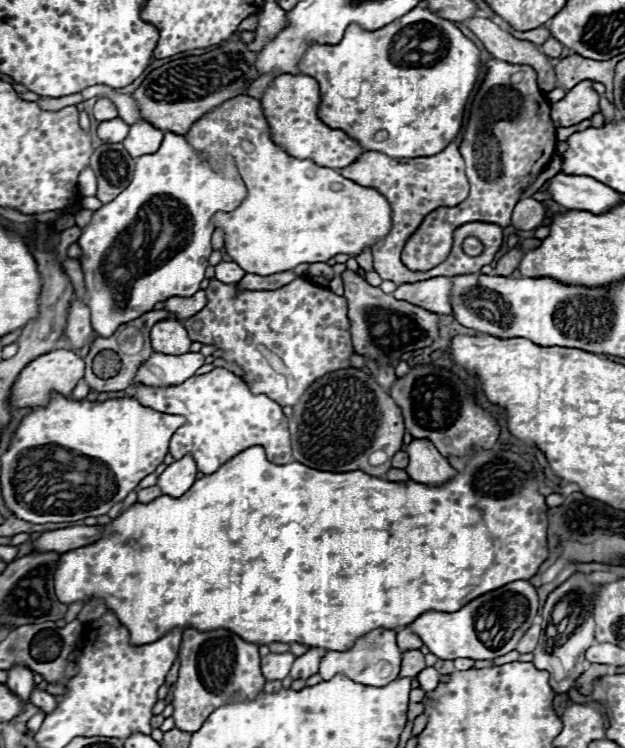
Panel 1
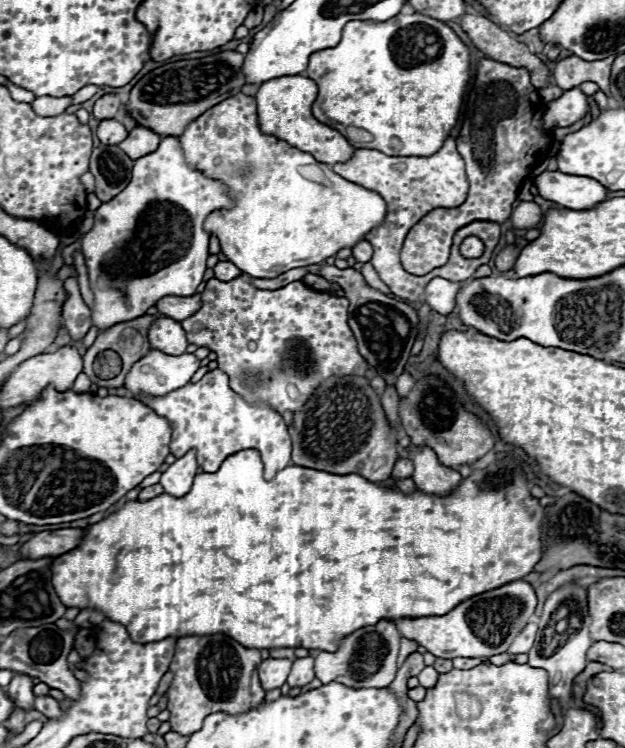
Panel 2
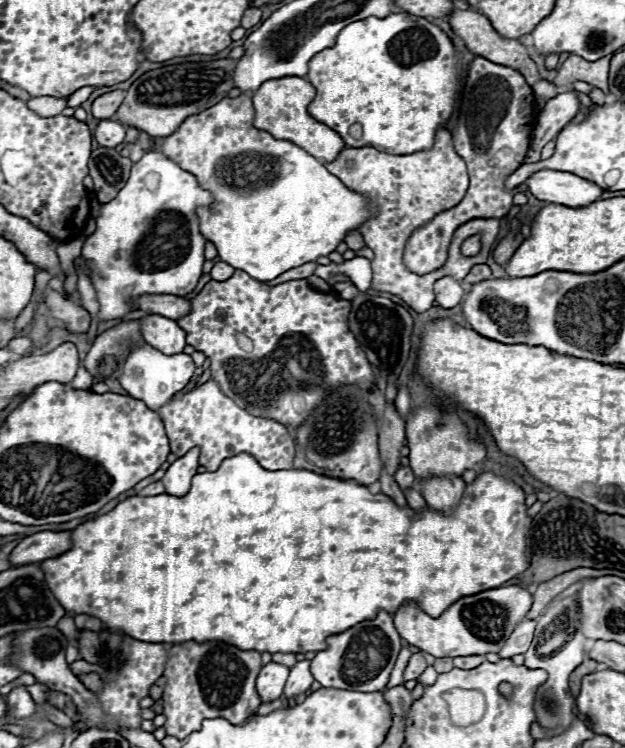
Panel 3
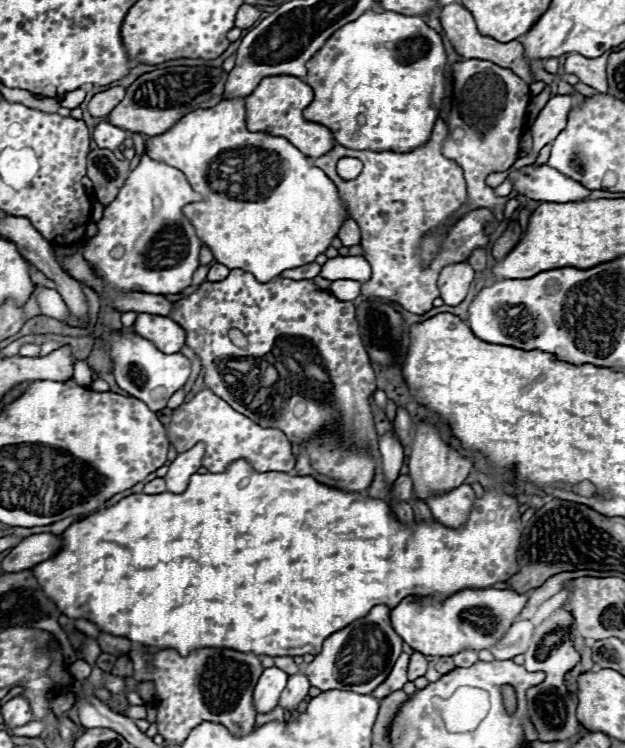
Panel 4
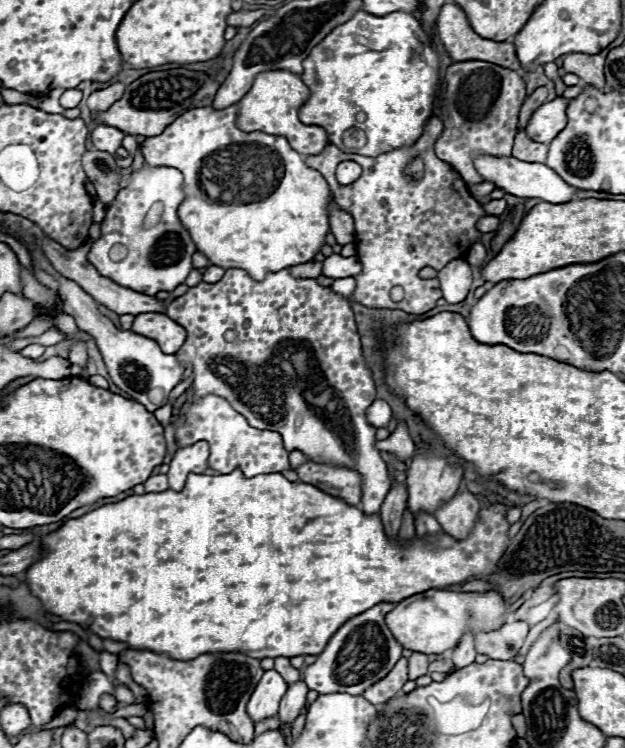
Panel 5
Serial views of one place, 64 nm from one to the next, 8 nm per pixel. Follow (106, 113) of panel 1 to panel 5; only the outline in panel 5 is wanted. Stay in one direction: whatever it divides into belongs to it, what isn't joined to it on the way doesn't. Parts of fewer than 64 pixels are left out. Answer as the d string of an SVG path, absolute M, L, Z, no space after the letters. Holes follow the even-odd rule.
M116 82L116 84L112 84L112 86L104 88L104 90L96 90L96 92L92 92L90 98L88 98L88 108L90 108L90 112L110 108L110 104L114 104L114 102L118 102L118 100L122 98L124 88L126 88L124 84Z

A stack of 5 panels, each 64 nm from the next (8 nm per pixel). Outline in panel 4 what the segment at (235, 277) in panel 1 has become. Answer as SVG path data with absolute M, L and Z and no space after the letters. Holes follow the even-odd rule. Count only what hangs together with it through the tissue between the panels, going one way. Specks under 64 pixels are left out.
M212 264L210 272L208 272L208 282L220 282L230 274L230 268L226 268L224 264Z

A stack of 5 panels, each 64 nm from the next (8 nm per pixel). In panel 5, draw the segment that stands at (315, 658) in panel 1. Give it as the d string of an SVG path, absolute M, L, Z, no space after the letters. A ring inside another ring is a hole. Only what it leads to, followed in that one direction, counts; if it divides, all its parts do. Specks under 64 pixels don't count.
M296 680L288 686L286 694L282 696L282 702L280 702L280 730L282 732L288 732L290 730L290 724L292 720L300 714L300 710L306 706L306 694L308 694L308 688L306 688L306 682L304 680Z

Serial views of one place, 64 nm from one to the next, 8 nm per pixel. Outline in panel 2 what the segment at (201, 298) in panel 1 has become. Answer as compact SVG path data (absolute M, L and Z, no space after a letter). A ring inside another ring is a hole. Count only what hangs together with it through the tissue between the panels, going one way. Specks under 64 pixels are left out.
M194 294L194 296L166 296L162 300L156 302L156 308L162 316L168 316L168 318L174 318L174 320L184 320L186 316L192 316L196 310L198 310L198 304L200 304L200 294Z

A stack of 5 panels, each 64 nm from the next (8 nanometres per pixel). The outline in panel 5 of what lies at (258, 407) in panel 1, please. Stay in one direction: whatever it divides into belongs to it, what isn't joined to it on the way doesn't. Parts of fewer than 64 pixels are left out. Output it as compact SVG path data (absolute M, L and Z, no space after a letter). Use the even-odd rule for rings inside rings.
M214 394L202 396L194 404L188 406L186 416L178 416L174 422L176 426L176 444L178 448L190 446L198 440L206 440L210 444L210 458L208 458L208 468L228 474L236 466L242 468L246 476L256 476L256 474L270 474L270 472L282 472L290 470L288 462L288 452L282 444L282 436L272 430L258 430L248 424L248 420L234 412L232 406Z

